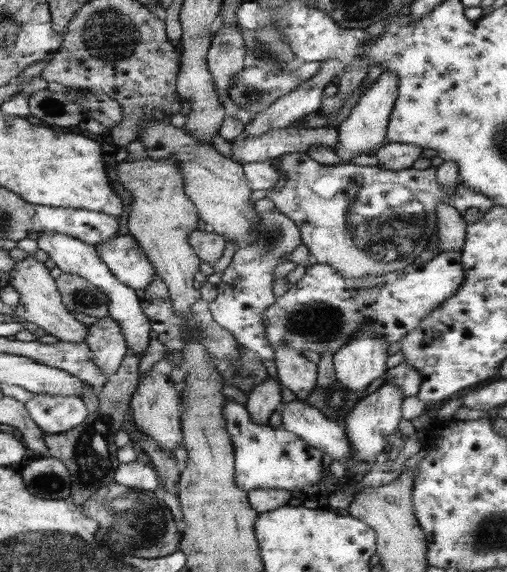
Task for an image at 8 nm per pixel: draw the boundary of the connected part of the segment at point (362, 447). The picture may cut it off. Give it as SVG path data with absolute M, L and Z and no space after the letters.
M388 371L384 375L382 386L375 392L363 396L345 417L343 425L354 448L352 456L347 460L371 462L369 458L375 458L379 452L383 452L385 436L397 432L397 424L401 422L401 404L403 404L404 392L391 381L387 381L387 378Z

